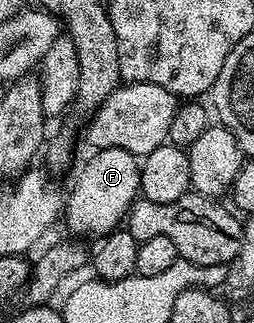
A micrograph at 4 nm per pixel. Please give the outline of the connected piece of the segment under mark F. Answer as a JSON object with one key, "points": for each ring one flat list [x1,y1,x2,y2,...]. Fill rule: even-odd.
{"points":[[120,147,100,149,89,154,90,162,78,173,74,190,64,201,64,225,79,238,95,237,101,239,113,233,125,222,134,202,139,200,142,184,142,166,139,158,133,157],[82,236,82,237,81,237]]}

